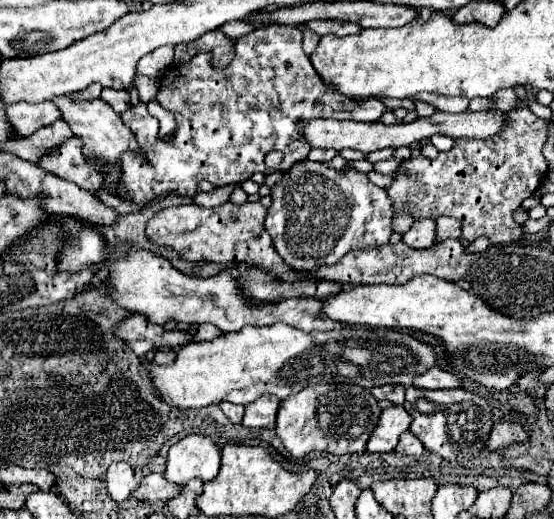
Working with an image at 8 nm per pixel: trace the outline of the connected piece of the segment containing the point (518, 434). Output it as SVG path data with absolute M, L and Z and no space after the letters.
M494 421L492 433L490 433L490 443L492 449L500 449L504 445L512 445L512 441L524 441L526 431L518 423L508 423L508 421Z

